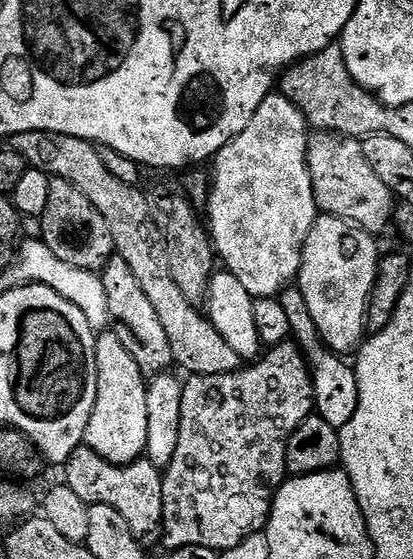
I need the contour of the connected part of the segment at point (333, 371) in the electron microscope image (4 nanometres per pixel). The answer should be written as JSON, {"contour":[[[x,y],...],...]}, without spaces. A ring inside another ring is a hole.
{"contour":[[[296,285],[282,291],[279,296],[281,307],[287,314],[291,336],[306,357],[310,365],[310,373],[313,375],[315,412],[326,423],[341,430],[352,419],[359,409],[359,381],[357,370],[350,366],[339,354],[327,349],[324,340],[319,334],[315,320],[309,314],[308,303],[304,295]]]}

